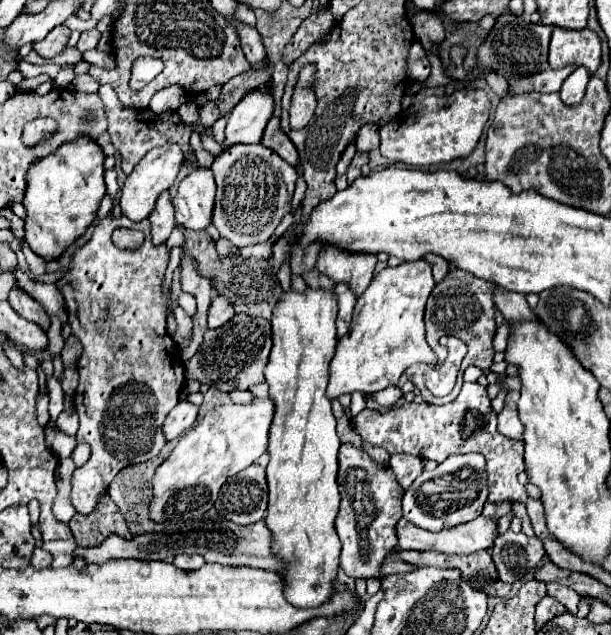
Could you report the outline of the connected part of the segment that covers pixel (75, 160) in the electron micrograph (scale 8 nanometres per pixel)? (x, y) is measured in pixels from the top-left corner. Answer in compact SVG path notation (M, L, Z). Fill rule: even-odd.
M76 138L76 142L64 142L56 154L48 154L40 160L36 160L26 174L26 194L24 194L24 208L26 208L26 236L24 240L28 246L42 256L44 260L58 258L68 244L72 244L78 236L84 234L84 230L94 220L96 208L100 206L100 200L106 194L104 188L104 152L98 142L92 142L92 138Z

